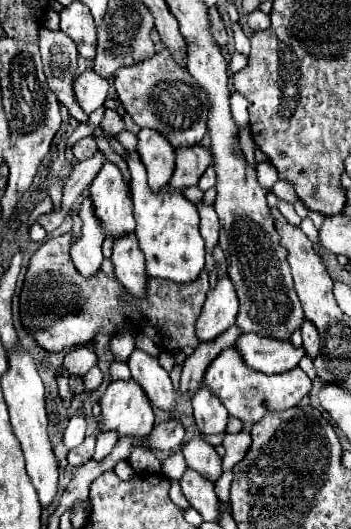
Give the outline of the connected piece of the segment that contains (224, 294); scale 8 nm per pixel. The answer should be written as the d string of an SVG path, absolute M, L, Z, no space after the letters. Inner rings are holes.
M223 276L223 278L219 278L217 286L207 294L199 322L195 324L199 344L215 340L229 326L233 326L237 310L239 310L239 300L235 296L235 288L233 288L231 280L227 276Z

